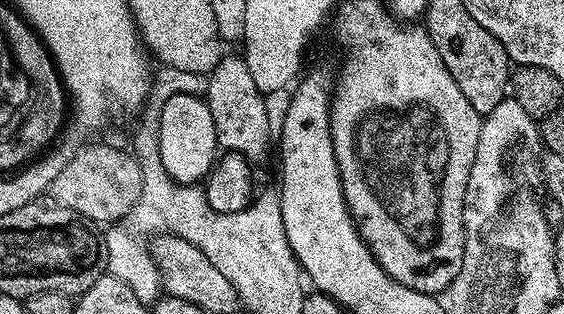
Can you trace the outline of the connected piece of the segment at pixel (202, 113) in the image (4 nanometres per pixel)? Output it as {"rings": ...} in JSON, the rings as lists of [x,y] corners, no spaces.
{"rings":[[[171,94],[160,104],[159,111],[159,152],[166,172],[176,183],[187,186],[198,184],[213,168],[219,149],[213,118],[206,100],[193,94]]]}

